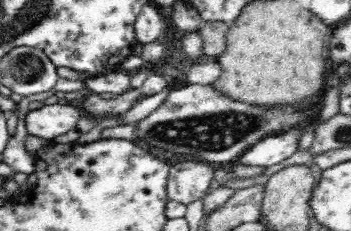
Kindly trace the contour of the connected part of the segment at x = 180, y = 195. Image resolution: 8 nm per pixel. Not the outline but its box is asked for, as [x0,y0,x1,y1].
[167,160,216,206]

